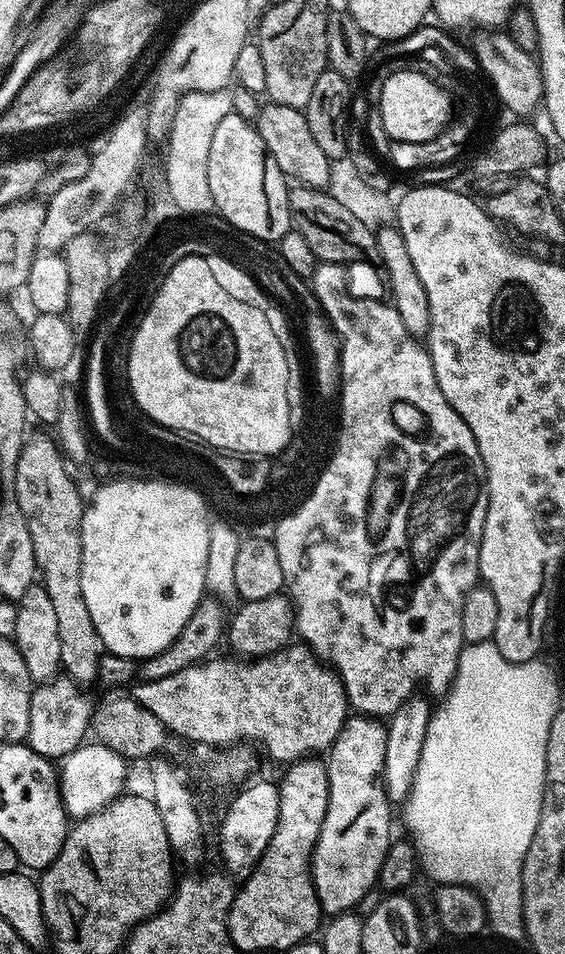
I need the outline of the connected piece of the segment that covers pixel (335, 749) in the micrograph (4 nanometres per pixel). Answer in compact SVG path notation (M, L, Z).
M352 714L326 753L328 805L312 855L312 881L321 913L332 918L351 913L363 895L378 884L383 860L394 840L393 805L381 779L387 737L388 729L379 719Z

